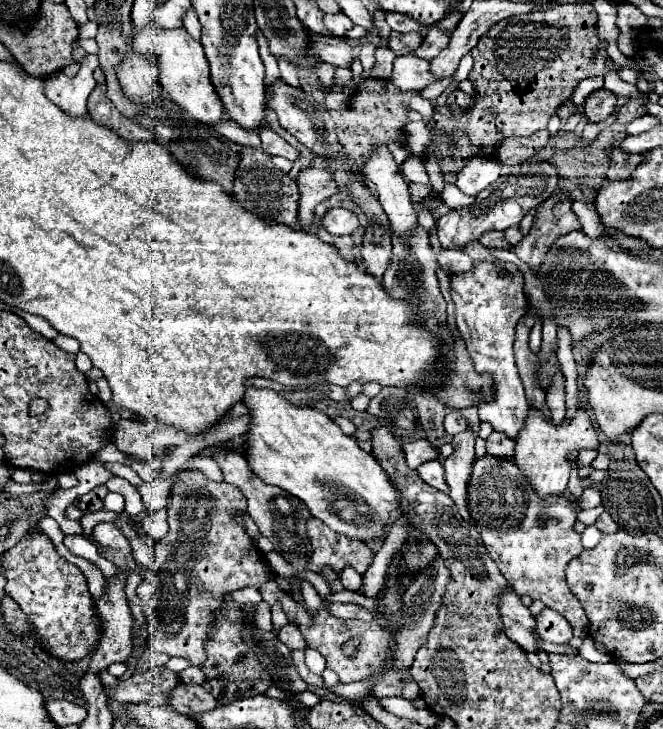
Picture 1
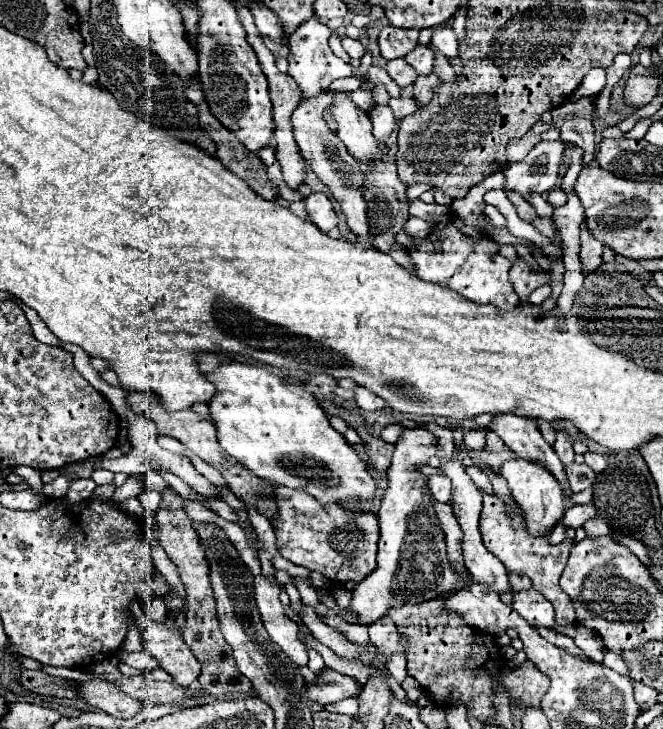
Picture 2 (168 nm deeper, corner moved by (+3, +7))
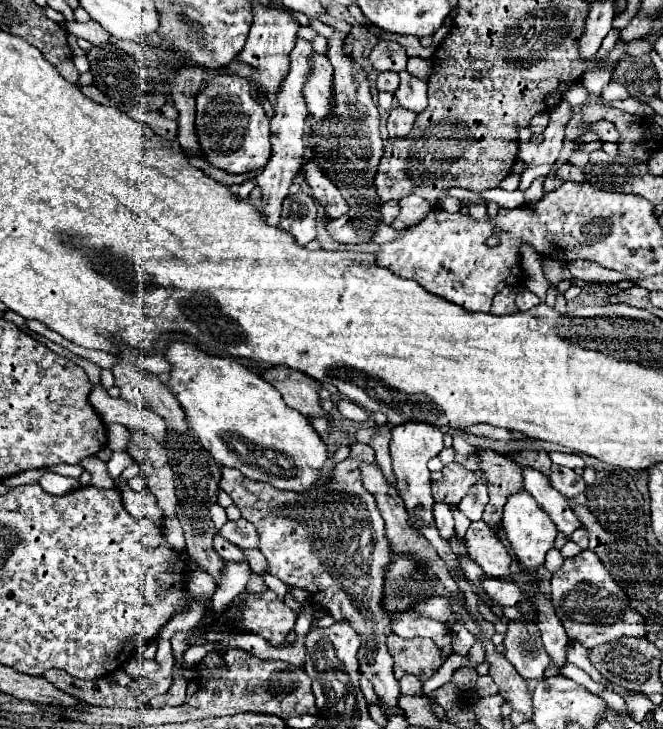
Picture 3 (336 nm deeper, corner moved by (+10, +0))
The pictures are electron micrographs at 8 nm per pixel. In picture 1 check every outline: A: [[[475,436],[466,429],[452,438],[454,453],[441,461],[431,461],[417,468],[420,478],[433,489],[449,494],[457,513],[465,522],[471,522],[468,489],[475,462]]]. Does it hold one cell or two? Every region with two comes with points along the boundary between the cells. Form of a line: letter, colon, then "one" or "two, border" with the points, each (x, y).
A: two, border (441, 461), (448, 487), (447, 492)

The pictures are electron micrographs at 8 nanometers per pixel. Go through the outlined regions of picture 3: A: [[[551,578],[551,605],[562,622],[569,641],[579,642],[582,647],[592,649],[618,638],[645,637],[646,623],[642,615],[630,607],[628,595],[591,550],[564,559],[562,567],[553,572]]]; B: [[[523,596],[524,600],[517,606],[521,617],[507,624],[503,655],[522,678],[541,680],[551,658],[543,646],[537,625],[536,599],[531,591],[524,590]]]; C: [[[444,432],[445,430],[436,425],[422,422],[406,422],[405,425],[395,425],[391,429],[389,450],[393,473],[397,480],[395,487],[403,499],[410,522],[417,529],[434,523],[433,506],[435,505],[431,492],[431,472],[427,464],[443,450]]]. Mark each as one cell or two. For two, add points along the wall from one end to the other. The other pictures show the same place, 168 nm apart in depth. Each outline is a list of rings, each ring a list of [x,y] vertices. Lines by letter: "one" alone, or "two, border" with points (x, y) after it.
A: one
B: one
C: one

